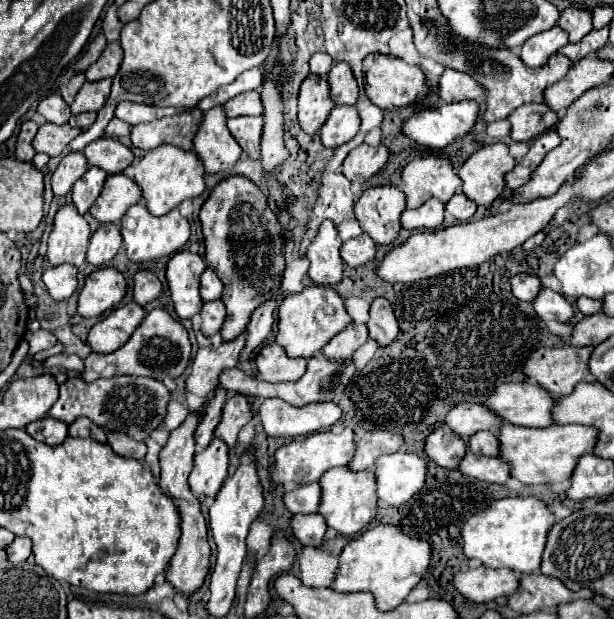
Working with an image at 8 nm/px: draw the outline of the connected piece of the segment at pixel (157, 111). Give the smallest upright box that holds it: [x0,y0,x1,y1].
[116,102,184,126]

